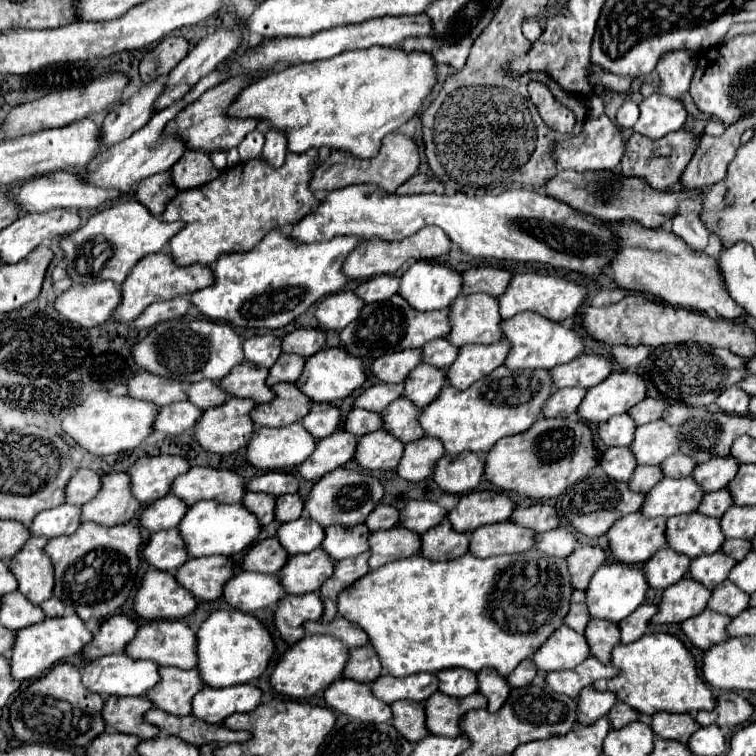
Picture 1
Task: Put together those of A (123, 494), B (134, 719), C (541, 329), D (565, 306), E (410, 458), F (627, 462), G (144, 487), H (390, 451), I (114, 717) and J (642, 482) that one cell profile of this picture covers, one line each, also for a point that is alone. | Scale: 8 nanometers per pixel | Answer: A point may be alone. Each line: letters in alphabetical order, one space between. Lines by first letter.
A
B I
C
D
E
F
G
H
J

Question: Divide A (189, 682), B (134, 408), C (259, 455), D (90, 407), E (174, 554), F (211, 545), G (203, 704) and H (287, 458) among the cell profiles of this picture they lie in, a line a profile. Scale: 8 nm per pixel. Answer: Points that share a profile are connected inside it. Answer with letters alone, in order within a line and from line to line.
A
B D
C H
E
F
G

